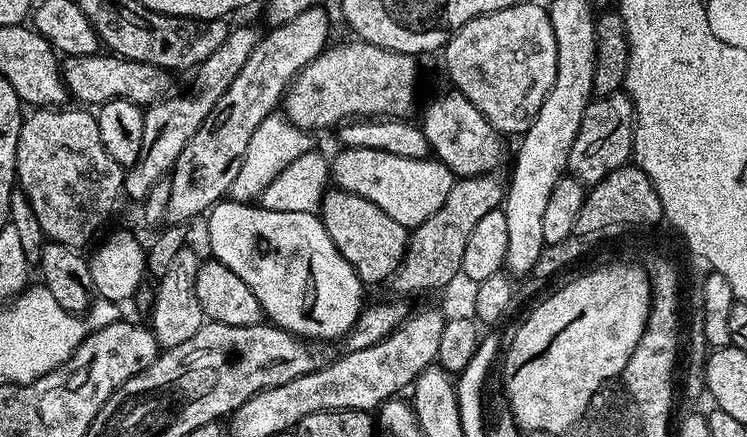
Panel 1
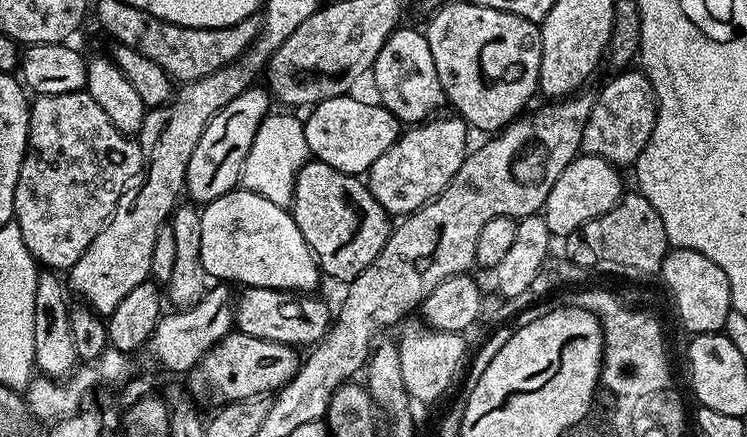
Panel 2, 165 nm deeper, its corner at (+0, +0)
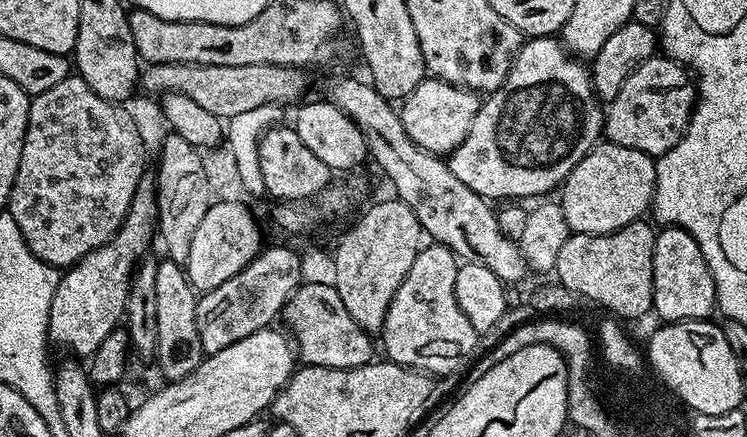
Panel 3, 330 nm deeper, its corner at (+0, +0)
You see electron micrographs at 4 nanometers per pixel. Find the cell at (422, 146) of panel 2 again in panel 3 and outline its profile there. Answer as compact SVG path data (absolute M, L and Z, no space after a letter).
M425 78L402 102L399 109L406 134L426 151L433 154L450 154L470 134L470 126L478 114L481 97L469 88L460 88L445 80Z

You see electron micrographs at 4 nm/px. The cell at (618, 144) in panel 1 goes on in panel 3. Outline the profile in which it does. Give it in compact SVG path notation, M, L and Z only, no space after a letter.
M663 54L651 56L622 82L618 94L607 105L603 135L607 143L659 158L684 136L697 99L698 88L689 69Z

